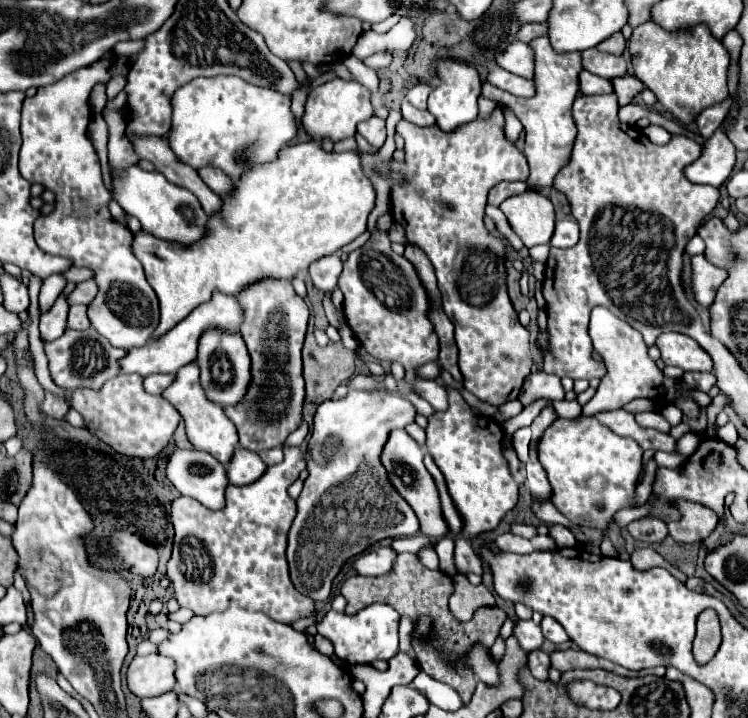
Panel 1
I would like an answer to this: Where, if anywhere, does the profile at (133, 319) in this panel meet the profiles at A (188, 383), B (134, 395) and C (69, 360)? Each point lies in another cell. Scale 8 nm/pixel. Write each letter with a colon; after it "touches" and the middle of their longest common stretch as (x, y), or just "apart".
A: apart
B: apart
C: touches (107, 339)

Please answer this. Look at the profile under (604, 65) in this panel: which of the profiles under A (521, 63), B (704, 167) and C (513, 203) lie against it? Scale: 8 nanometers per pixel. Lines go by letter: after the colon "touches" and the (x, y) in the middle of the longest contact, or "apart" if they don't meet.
A: apart
B: apart
C: apart

